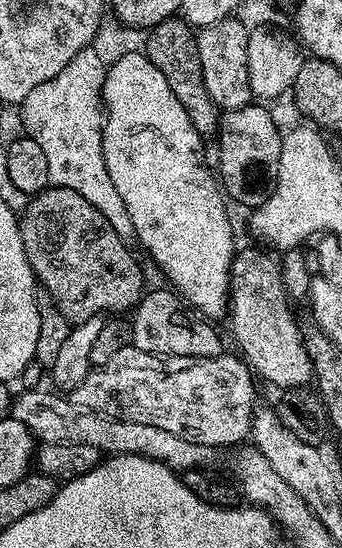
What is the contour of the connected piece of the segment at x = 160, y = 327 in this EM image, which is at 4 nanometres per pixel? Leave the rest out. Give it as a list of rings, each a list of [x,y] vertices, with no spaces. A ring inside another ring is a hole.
[[[166,289],[143,292],[141,301],[134,306],[130,321],[130,339],[136,348],[157,357],[223,356],[222,343],[210,326],[213,324],[191,309],[177,292]]]

